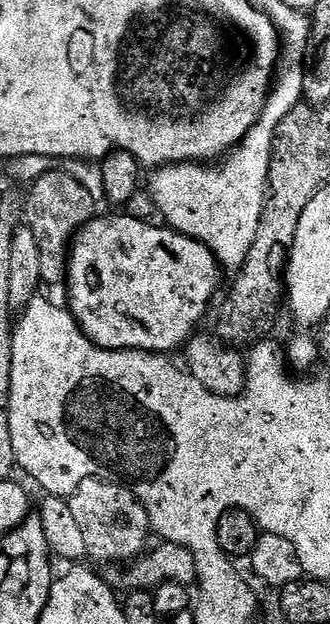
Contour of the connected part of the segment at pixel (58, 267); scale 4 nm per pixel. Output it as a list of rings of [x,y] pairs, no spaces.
[[[67,170],[44,174],[30,185],[29,191],[31,193],[27,196],[27,204],[25,200],[25,224],[33,230],[33,238],[37,238],[37,247],[41,249],[41,278],[46,285],[62,285],[67,278],[69,245],[80,228],[96,219],[97,201]]]

